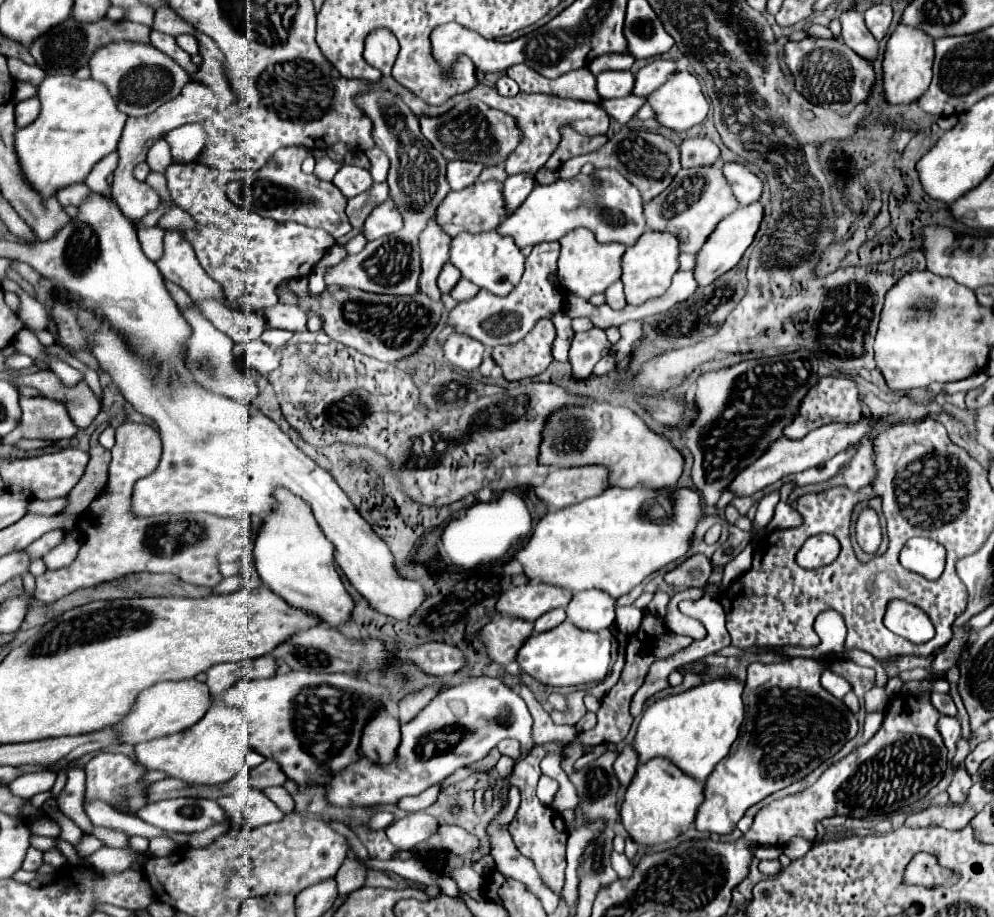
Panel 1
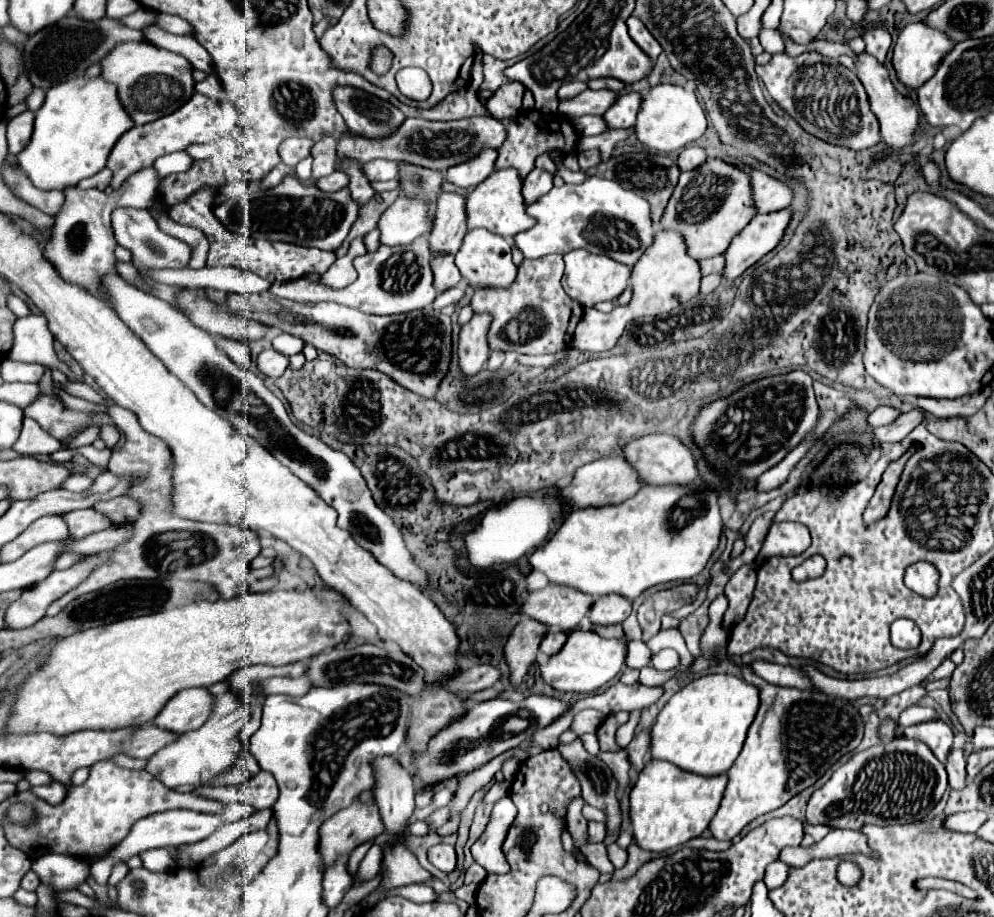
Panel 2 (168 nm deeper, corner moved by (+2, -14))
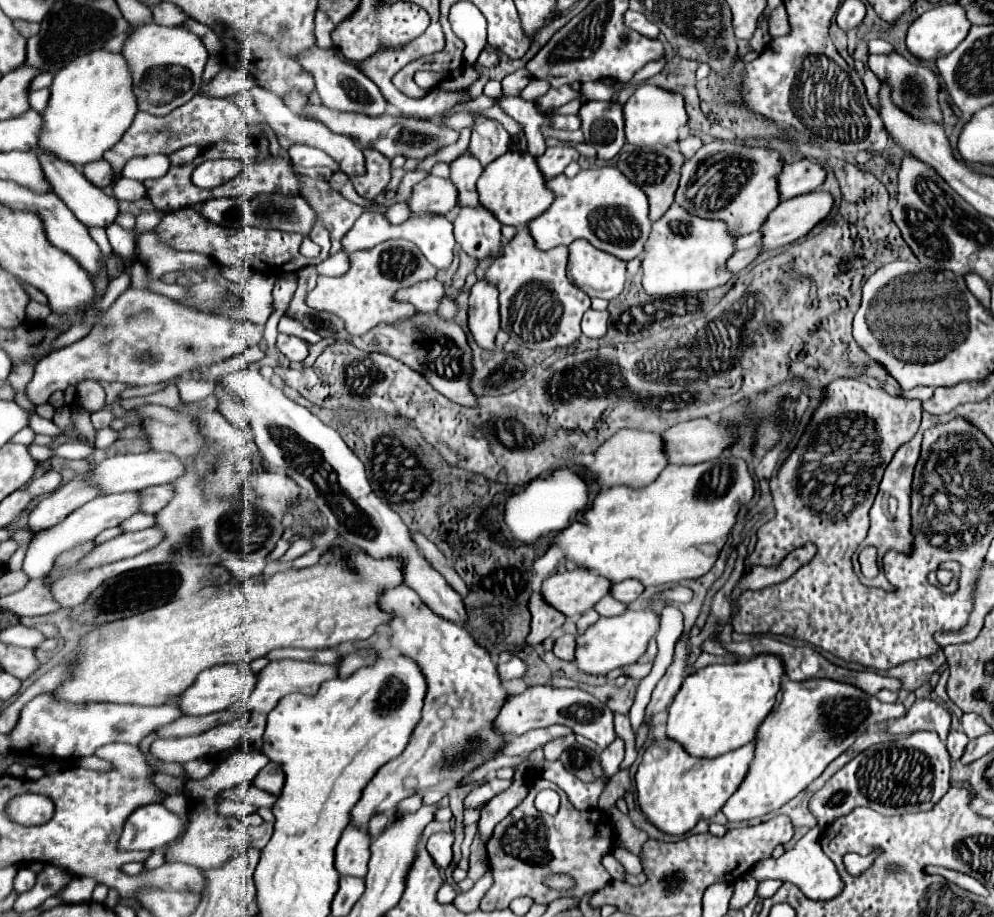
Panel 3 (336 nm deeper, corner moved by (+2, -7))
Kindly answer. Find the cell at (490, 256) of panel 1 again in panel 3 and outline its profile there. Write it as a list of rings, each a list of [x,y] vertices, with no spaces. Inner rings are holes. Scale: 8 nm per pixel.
[[[483,205],[461,207],[455,219],[455,241],[473,259],[497,255],[503,249],[501,223]]]

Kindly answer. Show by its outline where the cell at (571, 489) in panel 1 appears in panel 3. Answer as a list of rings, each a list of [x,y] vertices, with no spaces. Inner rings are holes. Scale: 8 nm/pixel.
[[[619,429],[611,439],[607,439],[595,453],[595,463],[589,467],[595,475],[597,483],[603,487],[611,485],[635,485],[643,487],[653,483],[659,473],[669,465],[663,437],[659,433],[643,431],[643,429]]]

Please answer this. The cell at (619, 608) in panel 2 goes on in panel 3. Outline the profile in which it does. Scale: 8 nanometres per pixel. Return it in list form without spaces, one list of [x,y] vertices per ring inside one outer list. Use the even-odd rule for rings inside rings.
[[[625,579],[625,581],[615,583],[615,585],[611,587],[611,595],[613,595],[615,599],[623,601],[623,603],[631,603],[631,601],[635,601],[635,599],[643,593],[643,589],[645,589],[645,587],[641,585],[641,581]]]

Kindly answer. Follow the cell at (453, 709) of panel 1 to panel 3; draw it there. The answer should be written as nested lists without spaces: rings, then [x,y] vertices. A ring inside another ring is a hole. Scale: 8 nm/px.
[[[529,687],[523,695],[511,695],[511,701],[503,705],[499,713],[499,733],[507,735],[523,735],[537,727],[549,727],[549,725],[567,725],[575,735],[583,735],[599,745],[599,749],[605,749],[617,739],[617,733],[613,729],[613,717],[615,713],[595,699],[591,693],[581,689],[557,689],[557,687]]]

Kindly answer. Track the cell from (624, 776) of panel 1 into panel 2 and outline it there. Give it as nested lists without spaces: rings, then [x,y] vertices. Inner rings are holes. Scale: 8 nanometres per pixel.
[[[649,730],[637,734],[625,750],[627,750],[627,754],[629,754],[631,766],[633,766],[637,772],[641,772],[641,768],[645,766],[645,760],[647,760],[647,752],[649,752]]]

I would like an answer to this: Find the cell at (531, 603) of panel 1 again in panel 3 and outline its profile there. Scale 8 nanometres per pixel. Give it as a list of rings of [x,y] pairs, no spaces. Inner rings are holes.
[[[575,567],[551,575],[541,593],[549,605],[567,617],[579,617],[611,591],[611,581],[587,567]]]

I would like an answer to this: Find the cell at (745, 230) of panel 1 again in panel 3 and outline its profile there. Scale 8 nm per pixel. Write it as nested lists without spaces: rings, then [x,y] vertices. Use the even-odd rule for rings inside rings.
[[[811,191],[787,201],[781,201],[767,225],[763,225],[763,247],[777,249],[789,245],[801,237],[807,237],[809,231],[825,221],[833,209],[833,195],[827,191]]]

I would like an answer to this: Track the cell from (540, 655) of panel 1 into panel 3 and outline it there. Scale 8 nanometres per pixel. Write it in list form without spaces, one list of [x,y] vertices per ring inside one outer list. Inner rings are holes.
[[[653,609],[641,611],[625,611],[617,617],[601,617],[595,625],[591,625],[585,635],[577,637],[577,653],[575,663],[581,671],[593,675],[605,675],[611,669],[633,665],[647,651],[649,641],[659,631],[659,615]]]

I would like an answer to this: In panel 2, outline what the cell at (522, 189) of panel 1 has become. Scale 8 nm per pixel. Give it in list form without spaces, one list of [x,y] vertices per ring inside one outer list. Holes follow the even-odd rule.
[[[535,168],[527,178],[523,178],[523,202],[533,204],[551,188],[553,188],[553,176]]]

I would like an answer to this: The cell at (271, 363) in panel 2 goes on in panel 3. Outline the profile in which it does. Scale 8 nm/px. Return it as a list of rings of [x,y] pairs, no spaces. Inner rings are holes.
[[[279,333],[277,337],[277,347],[279,351],[289,359],[289,361],[303,361],[307,357],[307,343],[299,337],[291,337],[291,335],[283,335]]]

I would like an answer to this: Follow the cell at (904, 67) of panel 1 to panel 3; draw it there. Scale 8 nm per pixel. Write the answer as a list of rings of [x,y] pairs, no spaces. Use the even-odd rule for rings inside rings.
[[[959,3],[937,5],[913,21],[907,47],[919,59],[939,59],[951,53],[969,33],[971,21]]]

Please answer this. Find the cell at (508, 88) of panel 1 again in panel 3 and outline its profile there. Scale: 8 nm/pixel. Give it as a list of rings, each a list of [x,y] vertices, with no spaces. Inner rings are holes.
[[[455,113],[455,115],[451,115],[451,117],[439,119],[439,123],[445,125],[445,127],[449,127],[449,129],[461,131],[463,127],[471,127],[471,125],[473,125],[473,115],[469,115],[469,113]]]

